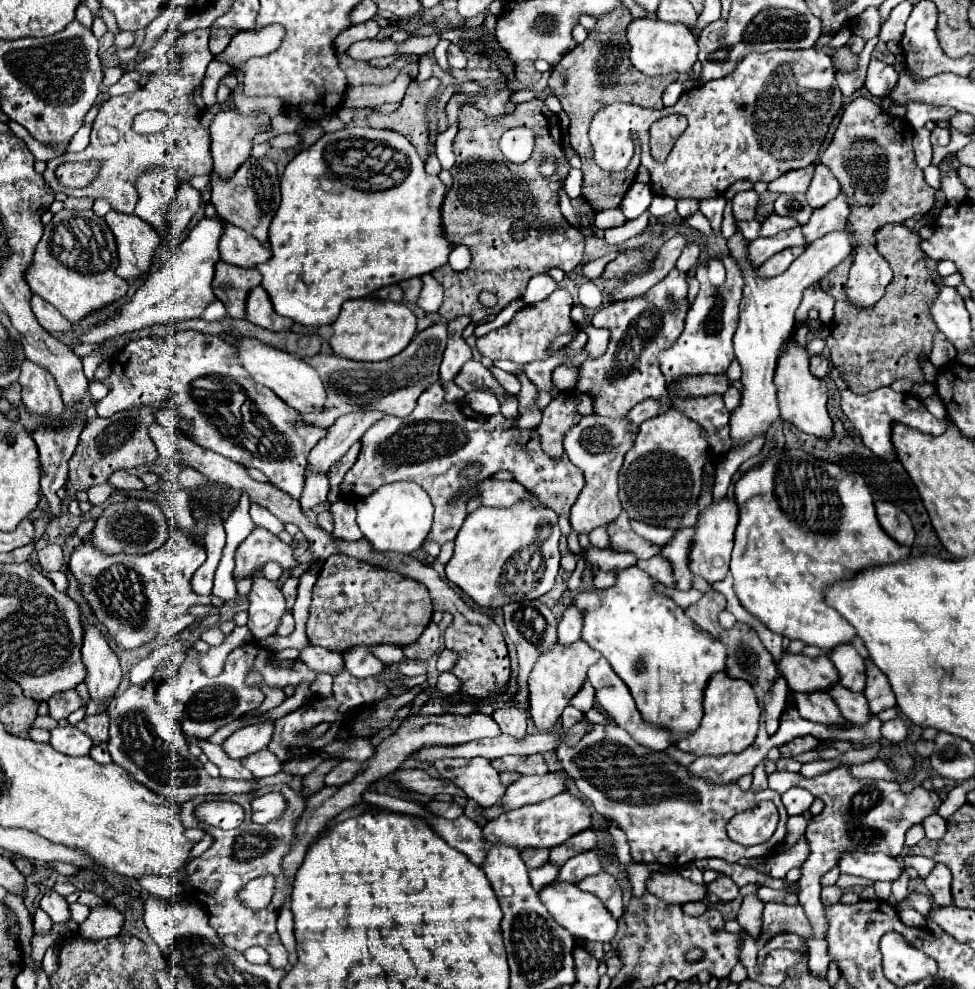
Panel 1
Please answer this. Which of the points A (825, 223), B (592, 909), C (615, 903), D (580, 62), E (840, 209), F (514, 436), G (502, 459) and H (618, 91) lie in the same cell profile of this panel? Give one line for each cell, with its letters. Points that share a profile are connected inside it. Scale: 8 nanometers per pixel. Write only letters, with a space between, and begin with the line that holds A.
A E
B
C
D H
F G

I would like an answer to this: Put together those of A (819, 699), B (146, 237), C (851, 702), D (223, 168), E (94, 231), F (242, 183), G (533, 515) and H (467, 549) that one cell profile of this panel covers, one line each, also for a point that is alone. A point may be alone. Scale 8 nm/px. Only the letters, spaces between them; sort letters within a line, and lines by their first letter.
A
B
C
D
E
F
G H

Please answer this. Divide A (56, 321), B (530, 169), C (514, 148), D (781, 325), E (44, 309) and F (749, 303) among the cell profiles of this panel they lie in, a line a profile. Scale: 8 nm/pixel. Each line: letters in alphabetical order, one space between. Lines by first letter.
A E
B
C
D F

